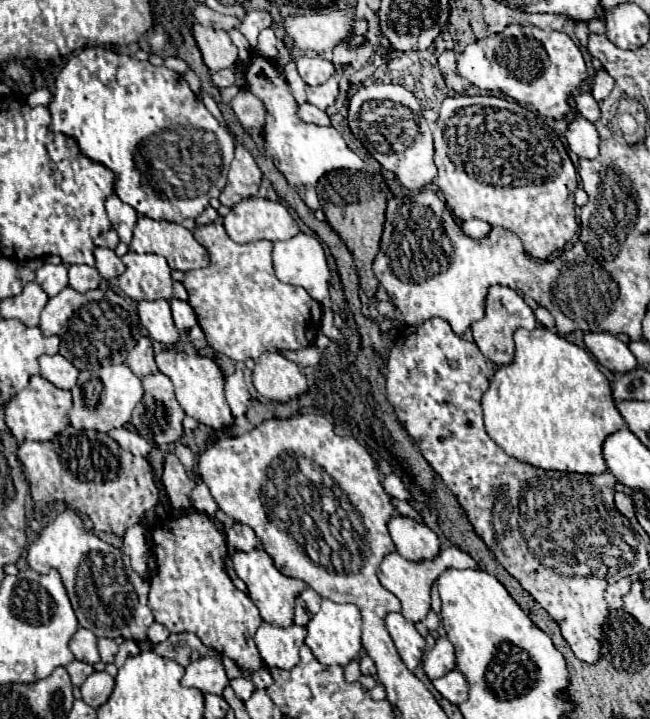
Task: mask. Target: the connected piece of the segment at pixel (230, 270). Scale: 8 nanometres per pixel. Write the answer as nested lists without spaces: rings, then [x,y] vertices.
[[[212,222],[206,226],[196,226],[194,238],[208,250],[210,254],[210,266],[202,270],[190,270],[186,272],[184,286],[188,290],[188,304],[194,308],[198,316],[198,324],[202,326],[208,344],[232,358],[232,360],[256,360],[262,352],[286,352],[286,350],[302,350],[308,348],[318,330],[322,320],[322,306],[304,290],[296,288],[292,284],[284,284],[276,278],[274,266],[272,266],[272,242],[258,240],[248,244],[236,244],[226,234],[222,222]]]

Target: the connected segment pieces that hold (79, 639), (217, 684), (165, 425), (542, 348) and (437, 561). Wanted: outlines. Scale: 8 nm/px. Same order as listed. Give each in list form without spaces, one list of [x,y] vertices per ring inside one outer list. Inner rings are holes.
[[[78,628],[78,632],[70,640],[70,650],[74,652],[74,656],[80,662],[86,662],[86,664],[100,662],[100,656],[98,656],[98,638],[90,630],[86,630],[86,628]]]
[[[210,648],[210,654],[188,664],[186,674],[182,678],[182,686],[198,688],[204,694],[222,694],[222,690],[228,686],[228,676],[222,664],[222,654],[214,648]]]
[[[156,372],[156,374],[148,374],[142,378],[144,384],[144,396],[138,402],[138,406],[132,412],[132,426],[138,430],[138,434],[146,440],[152,440],[156,446],[164,446],[164,444],[172,444],[182,436],[182,420],[184,420],[184,410],[180,408],[176,396],[174,396],[174,388],[172,382],[166,374]]]
[[[548,328],[536,330],[516,330],[516,356],[510,366],[502,366],[496,370],[490,380],[490,388],[482,396],[484,424],[488,436],[512,458],[532,464],[542,470],[558,470],[558,472],[578,472],[578,474],[604,474],[606,462],[602,456],[604,440],[626,428],[624,418],[616,410],[610,382],[598,370],[598,364],[590,358],[590,354],[566,338],[558,336]]]
[[[450,546],[450,548],[442,550],[434,560],[424,560],[424,562],[418,562],[418,564],[398,556],[398,552],[392,552],[390,556],[386,556],[382,560],[378,578],[380,578],[382,586],[388,588],[392,594],[396,594],[396,598],[402,602],[402,616],[410,622],[420,622],[430,612],[430,586],[432,586],[432,580],[436,580],[448,568],[478,568],[478,562],[468,552],[460,550],[458,546]]]

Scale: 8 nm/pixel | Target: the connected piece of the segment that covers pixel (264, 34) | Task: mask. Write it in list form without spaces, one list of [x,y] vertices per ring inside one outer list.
[[[272,28],[268,30],[262,30],[260,36],[258,36],[258,50],[264,54],[264,56],[270,56],[270,58],[276,58],[278,56],[278,48],[276,48],[276,34]]]

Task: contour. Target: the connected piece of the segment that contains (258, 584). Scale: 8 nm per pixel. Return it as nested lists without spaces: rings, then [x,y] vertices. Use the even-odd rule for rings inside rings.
[[[256,548],[252,552],[236,552],[232,556],[232,562],[234,562],[234,570],[238,574],[238,578],[242,582],[246,582],[248,586],[248,596],[252,598],[252,602],[258,606],[260,610],[260,616],[270,622],[270,624],[292,624],[292,616],[294,616],[294,600],[300,592],[306,590],[306,584],[302,580],[296,580],[296,578],[290,578],[290,576],[284,576],[282,572],[276,570],[274,562],[270,560],[270,556],[262,550],[262,548]]]

